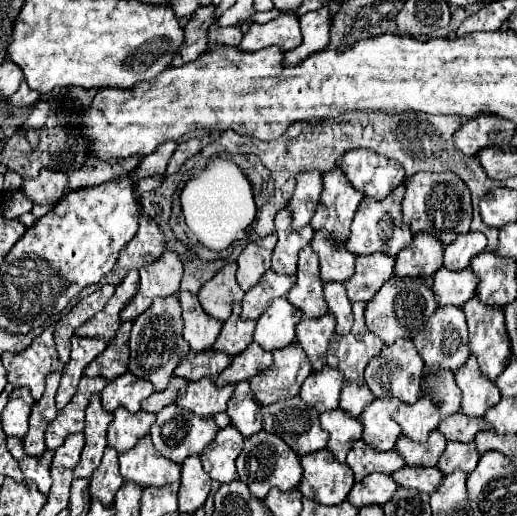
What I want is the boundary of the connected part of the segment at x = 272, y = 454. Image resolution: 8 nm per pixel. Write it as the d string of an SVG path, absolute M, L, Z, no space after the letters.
M259 431L257 435L245 439L245 447L237 457L237 475L243 483L247 483L249 491L255 497L263 499L265 493L269 493L269 489L273 487L281 491L291 491L301 481L303 467L299 457L291 451L291 447L281 437L267 431Z

